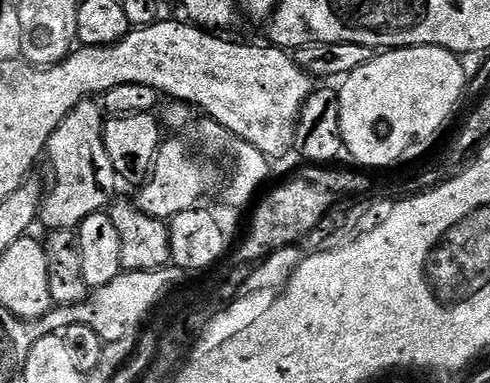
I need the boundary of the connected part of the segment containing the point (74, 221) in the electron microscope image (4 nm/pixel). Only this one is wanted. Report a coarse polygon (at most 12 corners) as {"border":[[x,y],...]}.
{"border":[[78,103],[46,151],[38,219],[76,230],[107,211],[118,179],[103,105]]}

